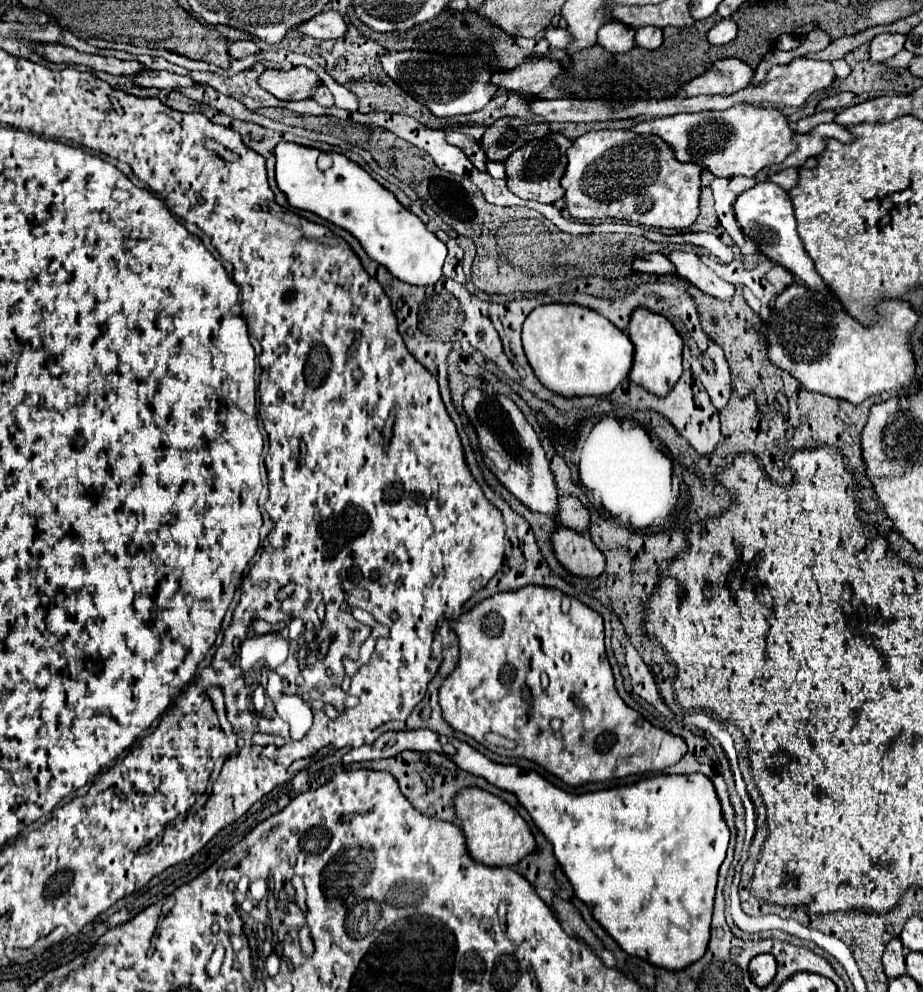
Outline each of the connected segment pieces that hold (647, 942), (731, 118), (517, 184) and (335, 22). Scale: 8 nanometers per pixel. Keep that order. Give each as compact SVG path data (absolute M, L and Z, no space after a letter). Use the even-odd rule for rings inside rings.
M439 736L439 742L443 746L443 754L447 754L461 770L483 776L497 788L517 796L519 804L531 814L537 828L553 844L555 858L563 866L575 896L591 908L593 918L627 954L639 956L649 964L667 970L683 970L705 954L717 874L729 844L729 828L723 818L721 802L717 800L713 782L707 776L659 774L621 788L569 794L533 770L491 762L467 742L447 736Z
M737 104L725 112L697 112L677 114L667 118L653 118L638 123L632 129L636 134L657 134L669 142L681 162L701 162L715 176L755 176L761 168L781 164L793 150L793 130L787 118L775 108L759 108L751 104Z
M549 132L545 138L537 138L529 144L523 144L517 148L507 160L505 160L505 172L507 172L507 188L523 198L523 200L537 200L543 204L553 204L559 198L565 196L561 188L561 176L565 174L567 164L567 150L571 148L573 140L569 140L563 134Z
M325 10L325 12L319 12L313 20L307 20L305 24L299 24L297 30L301 34L313 36L317 40L331 40L331 38L343 36L347 26L345 26L345 22L343 22L339 12Z

